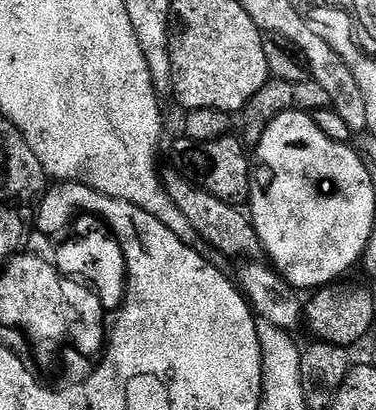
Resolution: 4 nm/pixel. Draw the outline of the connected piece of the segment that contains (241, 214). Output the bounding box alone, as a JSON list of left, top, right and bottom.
[160,169,260,259]

